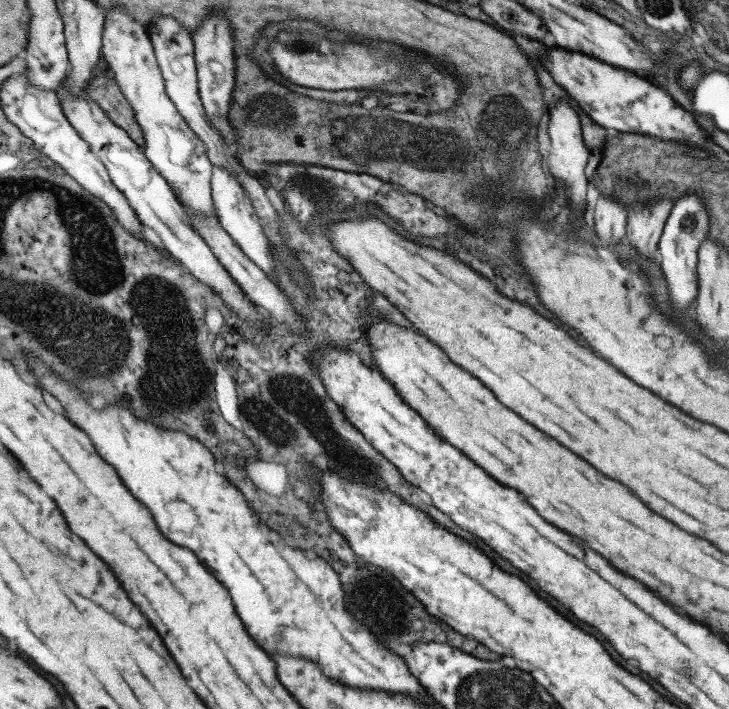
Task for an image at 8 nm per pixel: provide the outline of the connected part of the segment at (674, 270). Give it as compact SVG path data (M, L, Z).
M684 193L680 199L676 200L658 243L660 266L662 266L662 272L666 274L666 280L668 280L672 310L676 310L676 312L690 306L690 302L696 294L698 247L709 234L708 228L710 228L710 217L702 197L698 197L696 193Z

